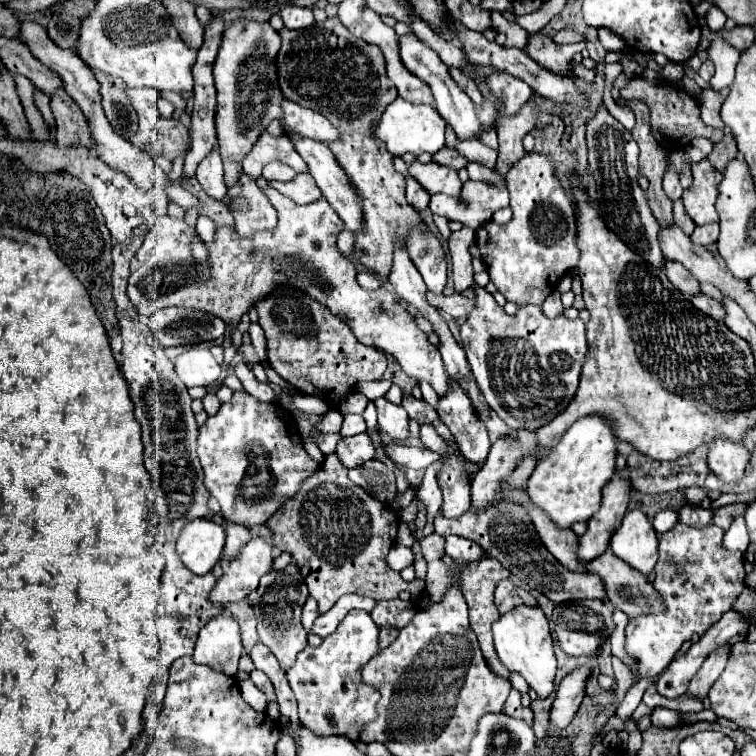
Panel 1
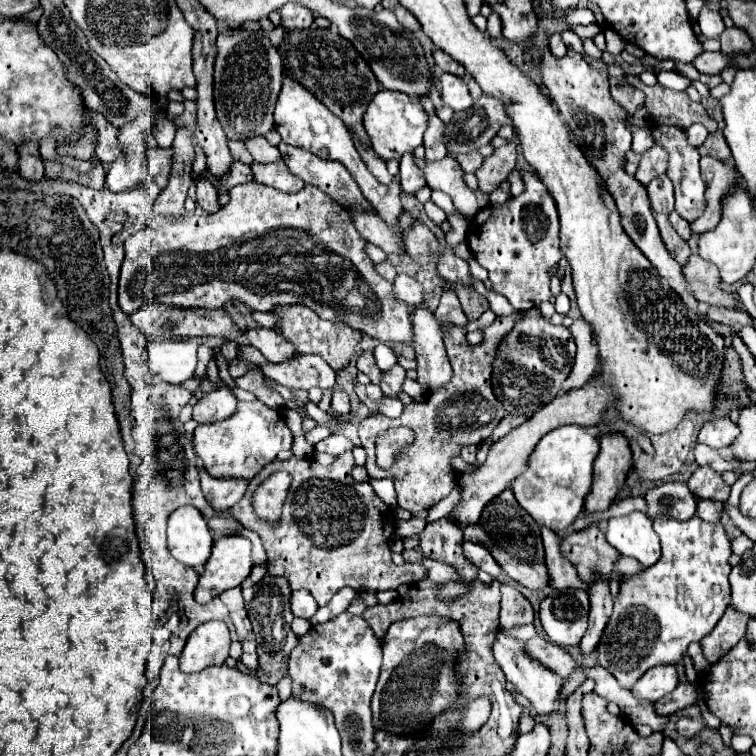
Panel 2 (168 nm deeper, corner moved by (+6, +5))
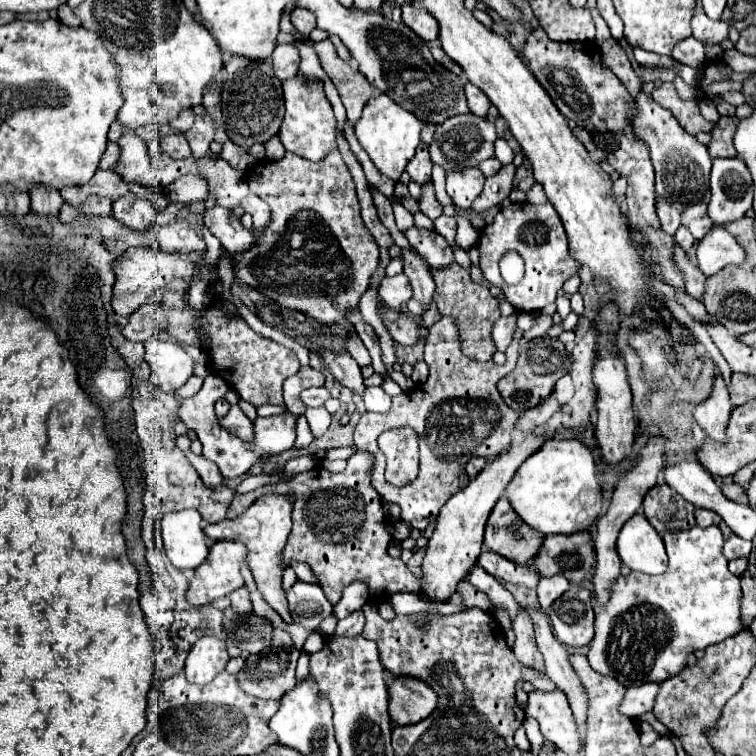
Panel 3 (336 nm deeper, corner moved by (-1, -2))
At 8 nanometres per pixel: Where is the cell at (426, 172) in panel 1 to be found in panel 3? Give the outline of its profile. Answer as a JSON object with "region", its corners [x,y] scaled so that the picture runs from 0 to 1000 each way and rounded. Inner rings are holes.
{"region":[[[634,221],[599,226],[591,231],[591,255],[607,276],[620,276],[639,253],[642,231]]]}

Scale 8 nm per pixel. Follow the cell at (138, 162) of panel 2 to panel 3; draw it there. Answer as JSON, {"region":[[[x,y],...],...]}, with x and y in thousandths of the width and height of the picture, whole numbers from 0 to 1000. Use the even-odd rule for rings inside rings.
{"region":[[[168,258],[168,263],[157,263],[149,269],[149,287],[168,303],[181,308],[192,308],[202,298],[205,284],[208,282],[205,276],[200,276],[200,269],[179,258]]]}

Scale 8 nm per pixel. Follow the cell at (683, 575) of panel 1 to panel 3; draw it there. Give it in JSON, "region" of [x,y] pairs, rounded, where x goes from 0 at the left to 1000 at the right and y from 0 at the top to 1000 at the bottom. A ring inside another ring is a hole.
{"region":[[[919,694],[909,702],[882,702],[877,708],[877,716],[885,734],[885,753],[877,761],[853,761],[840,755],[832,758],[829,763],[813,766],[803,798],[792,798],[787,792],[782,761],[766,771],[782,782],[782,800],[787,808],[787,843],[779,851],[776,864],[779,880],[790,890],[819,898],[819,903],[824,906],[851,906],[856,901],[874,903],[888,893],[896,893],[909,880],[911,864],[954,851],[983,832],[980,816],[983,784],[978,763],[962,753],[962,739],[954,731],[959,716],[954,700],[948,694],[940,694],[935,700]]]}

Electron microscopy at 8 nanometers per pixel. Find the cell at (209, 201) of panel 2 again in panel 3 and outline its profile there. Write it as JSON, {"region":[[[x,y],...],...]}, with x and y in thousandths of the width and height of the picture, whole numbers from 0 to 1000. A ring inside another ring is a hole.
{"region":[[[279,274],[271,279],[271,298],[292,316],[295,329],[300,329],[306,337],[327,335],[337,324],[337,313],[332,306],[319,300],[316,290],[303,287],[303,276],[295,274]]]}

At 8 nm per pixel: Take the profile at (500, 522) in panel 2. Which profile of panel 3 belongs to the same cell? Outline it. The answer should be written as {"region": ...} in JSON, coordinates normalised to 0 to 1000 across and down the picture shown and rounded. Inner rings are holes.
{"region":[[[668,657],[655,665],[642,697],[642,724],[671,739],[681,739],[681,745],[702,747],[718,713],[721,710],[713,702],[681,684],[681,676]]]}

